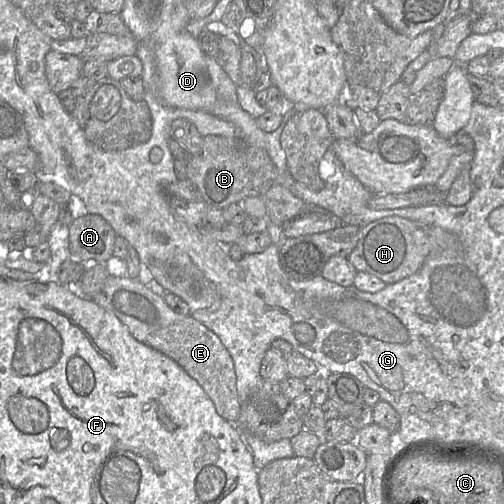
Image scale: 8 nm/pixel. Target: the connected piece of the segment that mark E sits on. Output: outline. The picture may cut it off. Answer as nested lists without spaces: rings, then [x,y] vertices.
[[[109,276],[102,289],[92,298],[99,306],[114,314],[131,335],[139,342],[156,349],[178,363],[204,389],[213,401],[218,414],[232,424],[236,424],[240,413],[240,403],[236,387],[234,362],[219,337],[198,322],[191,315],[182,315],[171,309],[162,294],[152,285],[145,285],[139,279]]]

